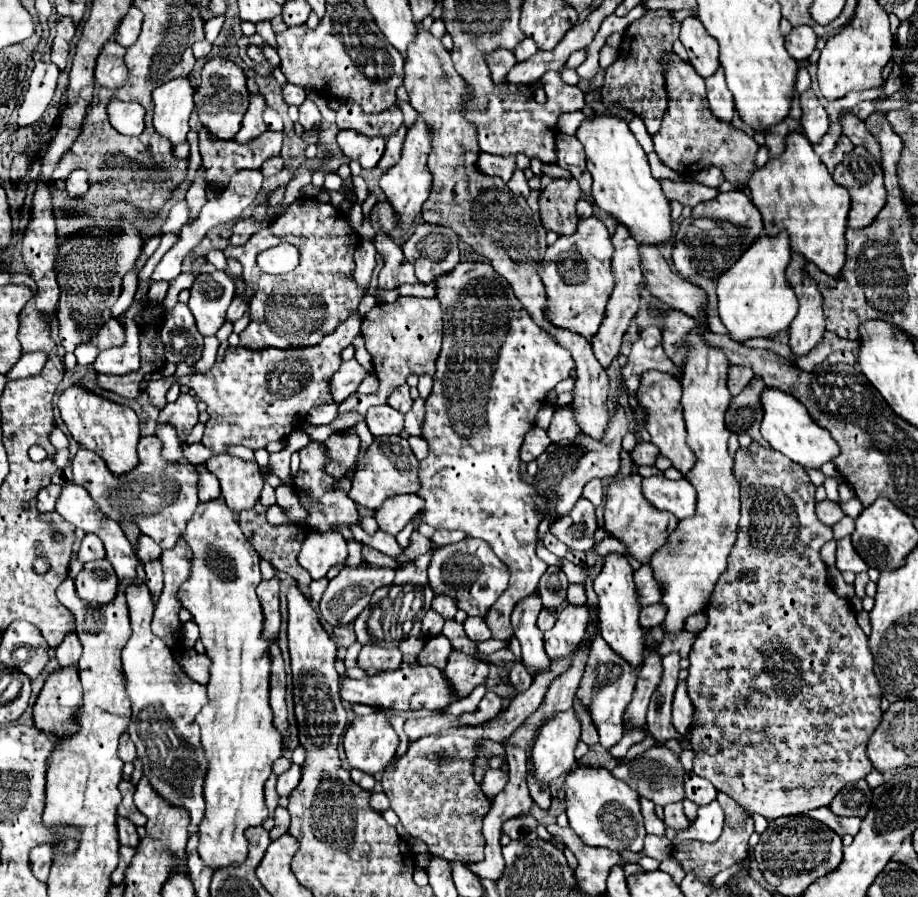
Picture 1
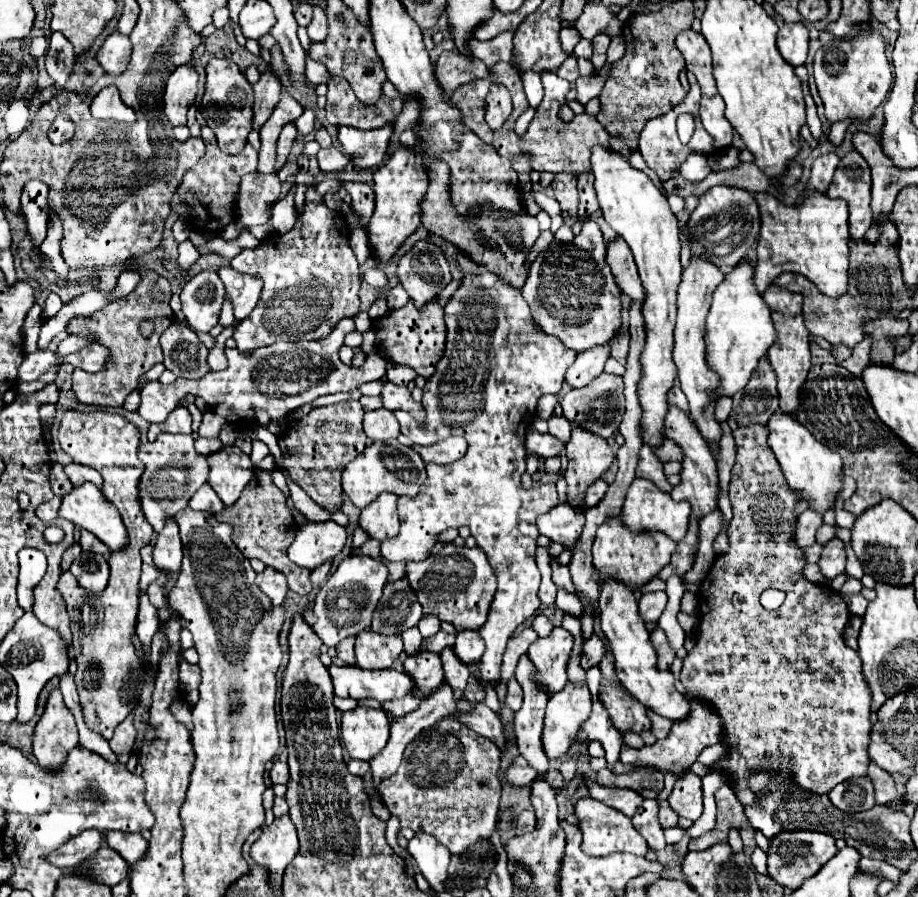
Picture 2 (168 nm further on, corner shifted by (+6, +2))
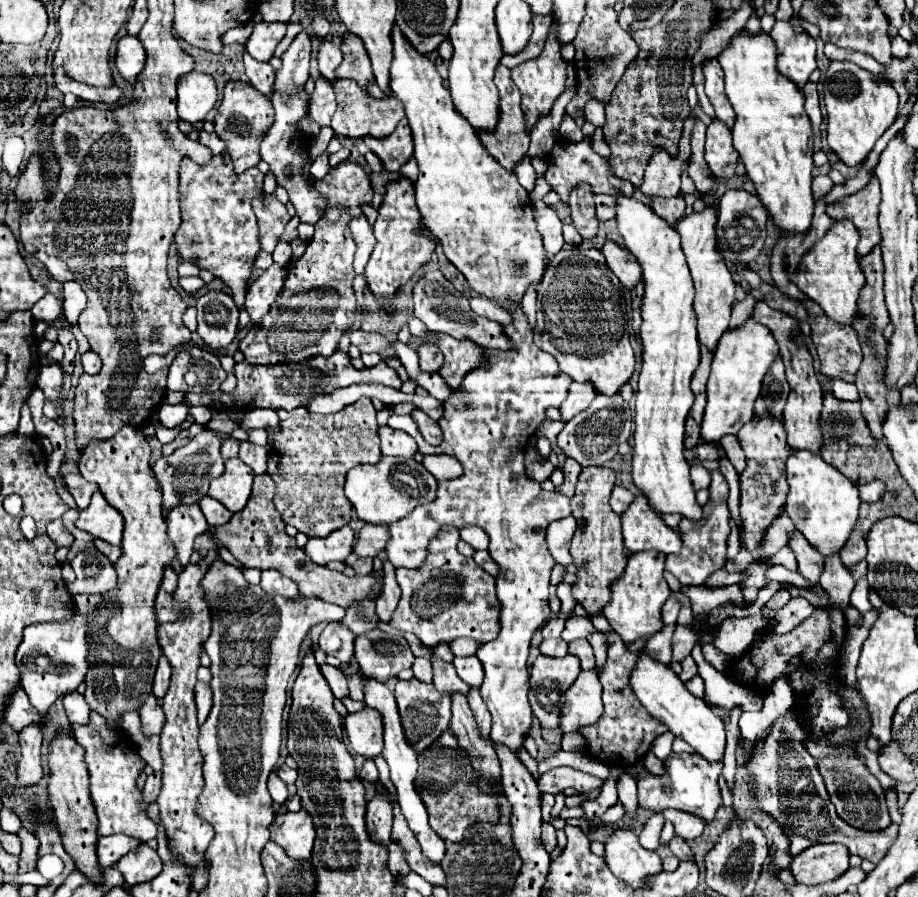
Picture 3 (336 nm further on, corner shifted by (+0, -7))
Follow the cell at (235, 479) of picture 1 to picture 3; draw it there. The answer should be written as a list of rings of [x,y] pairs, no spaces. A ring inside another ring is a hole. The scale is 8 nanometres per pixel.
[[[227,459],[223,475],[211,481],[207,495],[217,499],[229,511],[235,513],[245,507],[251,495],[251,483],[253,483],[251,467],[247,467],[239,459]]]

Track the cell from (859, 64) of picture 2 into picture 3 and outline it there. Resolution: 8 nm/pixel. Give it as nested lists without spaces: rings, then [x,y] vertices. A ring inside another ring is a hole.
[[[831,61],[823,79],[823,95],[829,119],[827,143],[843,163],[853,167],[871,153],[875,141],[897,119],[897,91],[889,81],[865,71],[863,67],[857,67],[853,63]]]

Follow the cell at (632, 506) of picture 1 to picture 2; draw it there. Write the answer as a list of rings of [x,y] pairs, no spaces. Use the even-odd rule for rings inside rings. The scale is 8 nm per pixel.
[[[619,516],[611,518],[603,526],[599,526],[593,544],[593,566],[597,570],[595,580],[599,586],[605,580],[615,580],[637,594],[641,586],[653,580],[659,574],[659,570],[669,562],[673,550],[675,544],[669,538],[663,538],[663,534],[629,534],[629,530],[623,530]]]

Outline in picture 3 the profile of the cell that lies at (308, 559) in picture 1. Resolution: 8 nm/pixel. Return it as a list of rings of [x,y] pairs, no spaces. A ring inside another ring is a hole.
[[[341,527],[325,539],[321,537],[309,539],[305,545],[305,555],[317,565],[327,565],[329,561],[345,561],[351,551],[353,551],[351,527]]]

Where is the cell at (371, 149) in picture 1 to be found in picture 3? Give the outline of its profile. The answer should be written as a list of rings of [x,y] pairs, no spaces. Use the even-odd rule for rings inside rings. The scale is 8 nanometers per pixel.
[[[403,119],[389,137],[375,139],[367,135],[363,137],[363,143],[381,159],[385,171],[399,171],[413,155],[413,139],[407,119]]]

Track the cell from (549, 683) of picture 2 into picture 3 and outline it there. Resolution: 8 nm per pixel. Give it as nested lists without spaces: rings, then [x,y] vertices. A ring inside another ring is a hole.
[[[539,655],[531,667],[531,689],[529,689],[529,703],[533,707],[533,713],[541,721],[543,737],[547,743],[559,743],[561,731],[557,725],[557,717],[561,711],[561,705],[565,703],[565,691],[571,687],[571,683],[577,679],[581,667],[579,659],[575,655],[565,655],[557,659],[549,659],[547,655]]]

